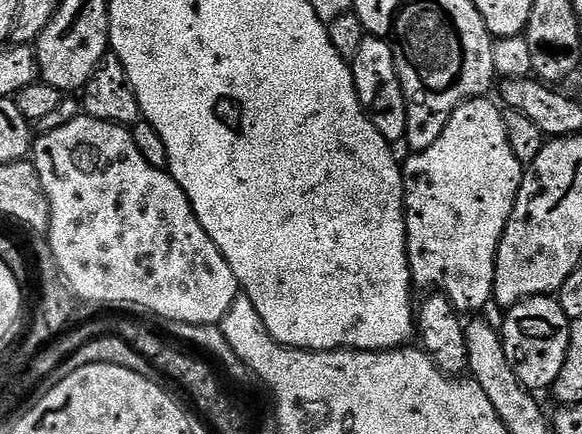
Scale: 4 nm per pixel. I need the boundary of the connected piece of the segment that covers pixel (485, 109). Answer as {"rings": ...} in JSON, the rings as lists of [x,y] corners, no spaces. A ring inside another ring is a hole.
{"rings":[[[489,96],[472,98],[459,104],[459,108],[451,112],[447,128],[439,132],[439,140],[435,140],[431,148],[410,153],[410,158],[404,159],[401,172],[405,185],[405,227],[413,285],[418,291],[434,288],[445,293],[458,312],[481,312],[485,305],[493,302],[497,249],[521,187],[522,164],[515,160],[515,152],[511,152],[511,143],[507,141],[502,107],[491,99]]]}

